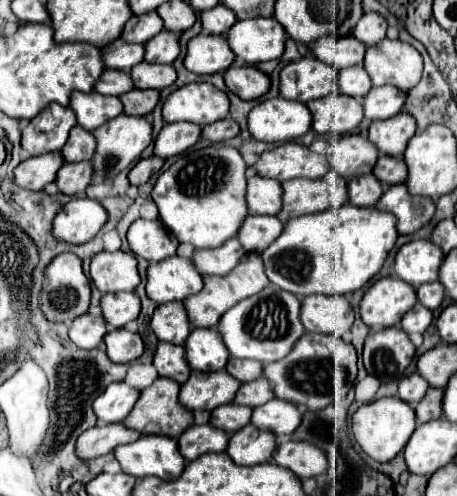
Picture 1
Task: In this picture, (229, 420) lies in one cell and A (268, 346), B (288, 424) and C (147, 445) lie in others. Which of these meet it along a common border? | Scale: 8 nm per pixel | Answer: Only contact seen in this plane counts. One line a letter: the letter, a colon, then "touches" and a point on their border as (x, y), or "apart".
A: apart
B: touches (250, 415)
C: apart

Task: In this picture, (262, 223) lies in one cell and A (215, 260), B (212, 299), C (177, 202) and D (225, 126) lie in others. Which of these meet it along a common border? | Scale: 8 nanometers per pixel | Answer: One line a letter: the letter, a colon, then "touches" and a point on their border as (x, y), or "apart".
A: touches (240, 243)
B: touches (254, 252)
C: touches (240, 224)
D: apart

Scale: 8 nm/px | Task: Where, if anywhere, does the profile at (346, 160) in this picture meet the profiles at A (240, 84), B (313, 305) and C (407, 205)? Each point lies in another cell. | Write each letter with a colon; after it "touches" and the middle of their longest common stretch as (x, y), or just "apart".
A: apart
B: apart
C: apart

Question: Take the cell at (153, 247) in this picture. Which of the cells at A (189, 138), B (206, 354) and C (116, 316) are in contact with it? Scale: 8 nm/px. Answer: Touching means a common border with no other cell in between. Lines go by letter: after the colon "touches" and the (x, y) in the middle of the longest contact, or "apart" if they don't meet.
A: apart
B: apart
C: apart

